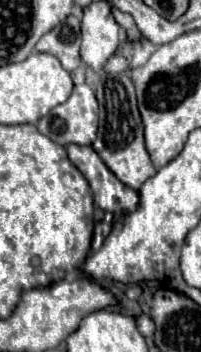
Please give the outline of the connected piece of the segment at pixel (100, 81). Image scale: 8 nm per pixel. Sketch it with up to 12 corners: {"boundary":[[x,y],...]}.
{"boundary":[[90,78],[100,128],[92,148],[138,190],[156,168],[144,148],[134,84]]}

